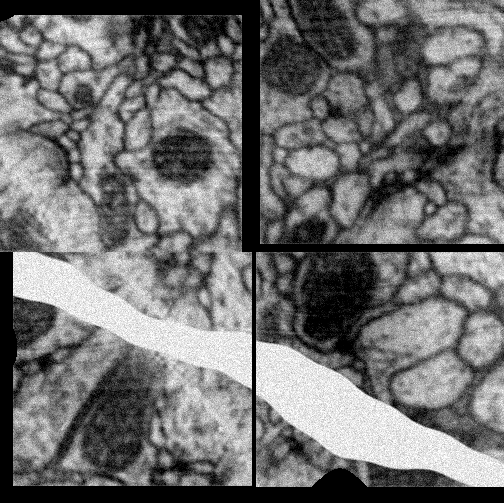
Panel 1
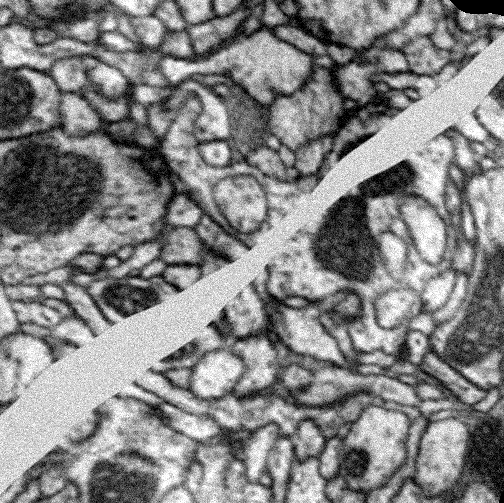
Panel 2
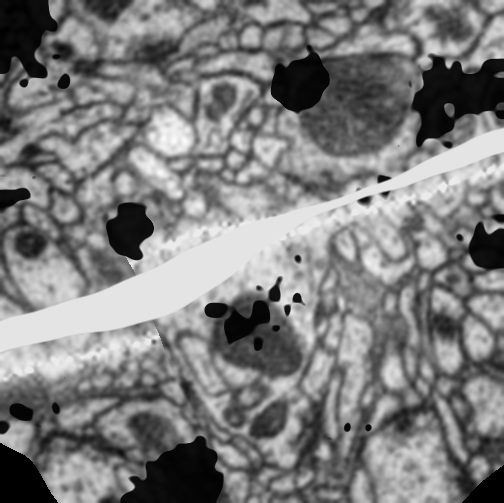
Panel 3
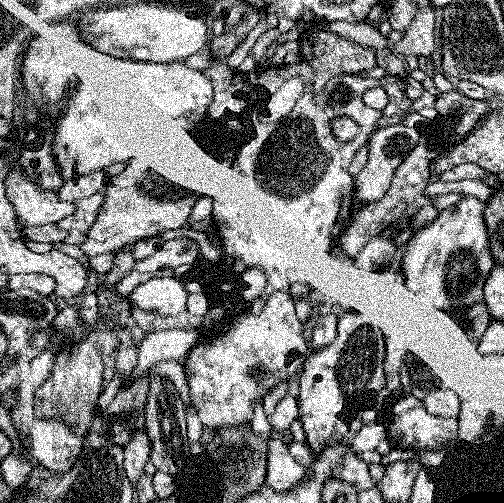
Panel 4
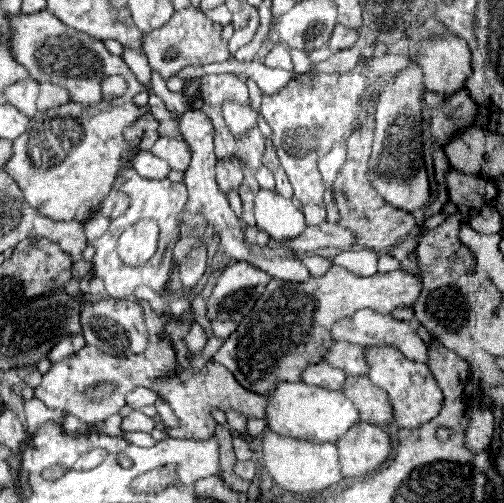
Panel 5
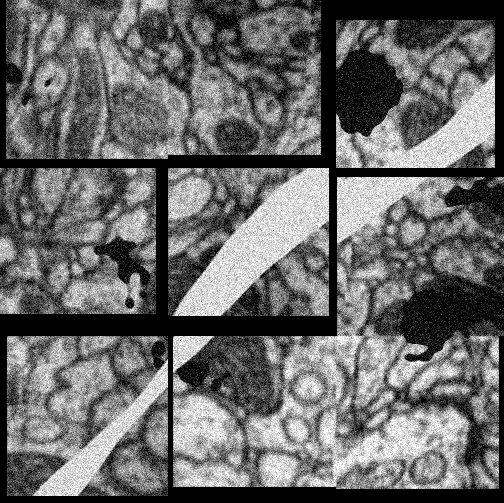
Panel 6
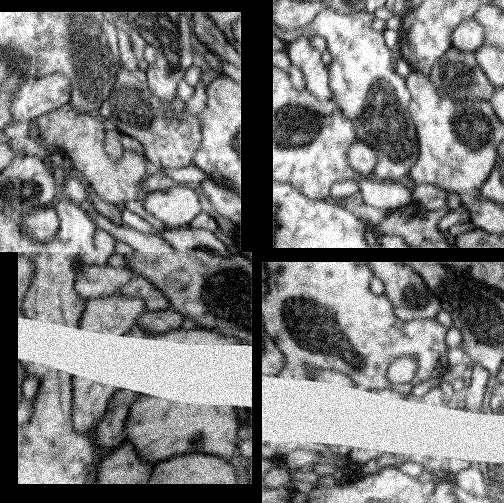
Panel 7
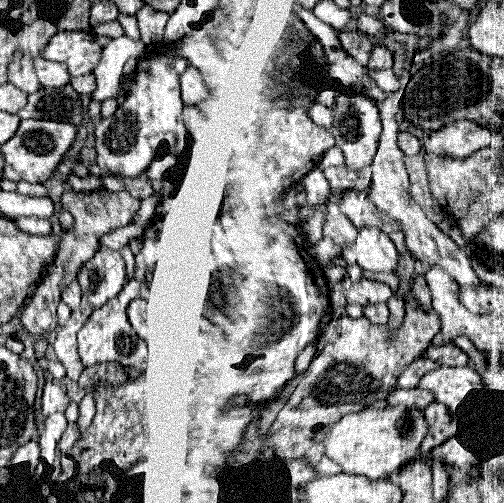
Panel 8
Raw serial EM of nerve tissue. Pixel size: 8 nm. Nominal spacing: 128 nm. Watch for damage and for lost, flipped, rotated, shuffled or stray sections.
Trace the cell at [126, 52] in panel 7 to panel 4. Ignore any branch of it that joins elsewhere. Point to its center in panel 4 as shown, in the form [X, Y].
[137, 451]

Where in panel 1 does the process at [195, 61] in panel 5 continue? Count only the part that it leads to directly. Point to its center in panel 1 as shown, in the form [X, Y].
[82, 90]

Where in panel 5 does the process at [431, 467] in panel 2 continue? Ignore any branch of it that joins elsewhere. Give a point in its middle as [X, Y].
[295, 465]

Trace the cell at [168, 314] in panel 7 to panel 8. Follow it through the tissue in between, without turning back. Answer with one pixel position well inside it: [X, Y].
[415, 399]

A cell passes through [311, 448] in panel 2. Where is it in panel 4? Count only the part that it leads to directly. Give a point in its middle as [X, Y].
[78, 222]

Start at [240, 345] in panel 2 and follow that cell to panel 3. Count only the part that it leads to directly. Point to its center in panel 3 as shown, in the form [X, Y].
[149, 168]

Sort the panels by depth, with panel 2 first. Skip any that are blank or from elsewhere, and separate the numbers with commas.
2, 3, 8, 4, 7, 1, 6, 5

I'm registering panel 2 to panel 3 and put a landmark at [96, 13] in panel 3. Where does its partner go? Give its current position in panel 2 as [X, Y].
[139, 487]

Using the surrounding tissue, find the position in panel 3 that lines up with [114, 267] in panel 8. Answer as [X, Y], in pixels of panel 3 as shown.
[317, 377]

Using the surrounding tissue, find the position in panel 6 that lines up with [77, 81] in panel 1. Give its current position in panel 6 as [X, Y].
[298, 20]

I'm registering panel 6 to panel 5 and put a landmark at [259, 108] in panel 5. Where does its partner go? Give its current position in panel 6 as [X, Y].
[202, 101]

